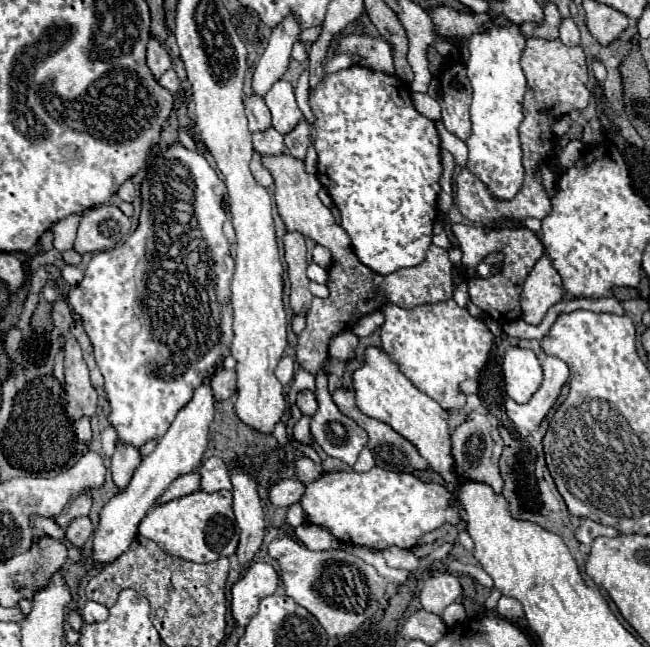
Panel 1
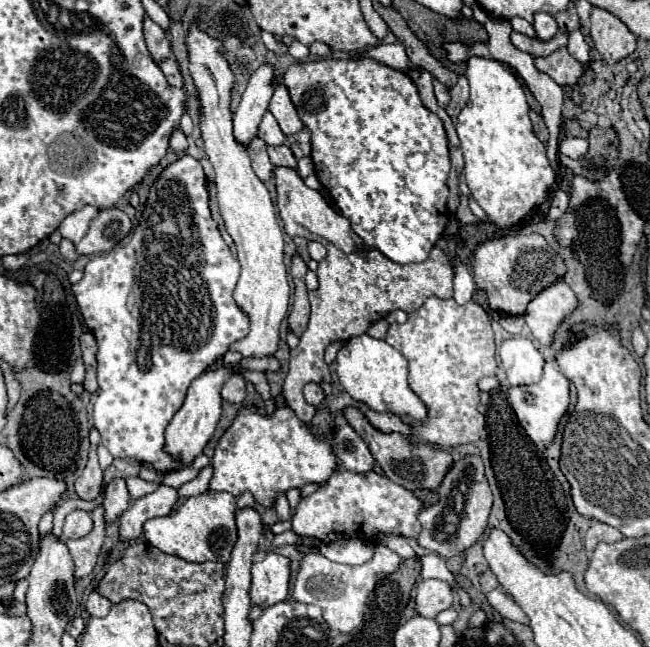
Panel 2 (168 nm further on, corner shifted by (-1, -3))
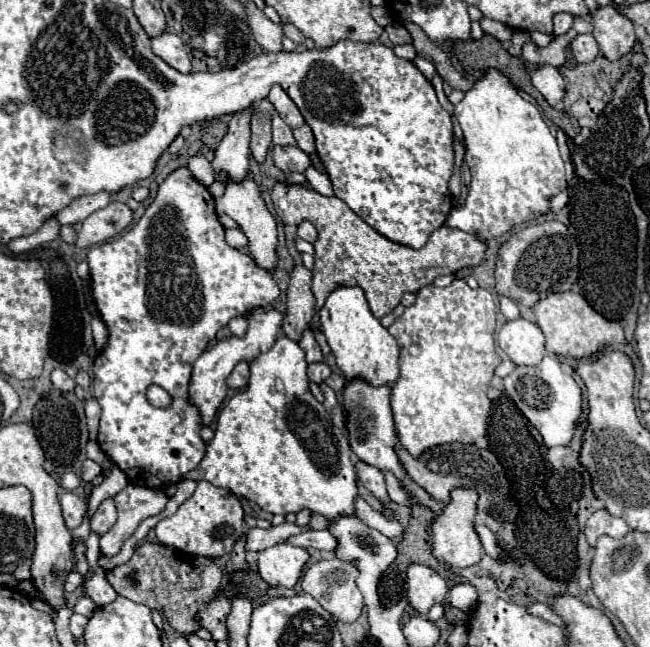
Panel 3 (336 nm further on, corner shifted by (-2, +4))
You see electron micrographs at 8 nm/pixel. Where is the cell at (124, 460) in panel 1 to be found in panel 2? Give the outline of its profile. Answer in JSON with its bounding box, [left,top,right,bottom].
[103,479,131,521]

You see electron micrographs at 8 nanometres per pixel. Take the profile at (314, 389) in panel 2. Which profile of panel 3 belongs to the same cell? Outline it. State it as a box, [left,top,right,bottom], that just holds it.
[308,362,330,384]

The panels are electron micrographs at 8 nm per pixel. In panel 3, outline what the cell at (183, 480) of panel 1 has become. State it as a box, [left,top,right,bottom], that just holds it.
[100,484,168,558]

